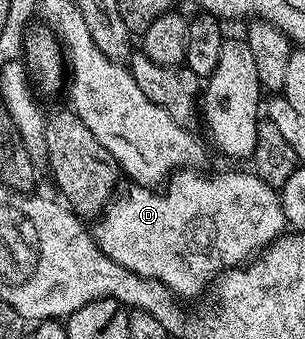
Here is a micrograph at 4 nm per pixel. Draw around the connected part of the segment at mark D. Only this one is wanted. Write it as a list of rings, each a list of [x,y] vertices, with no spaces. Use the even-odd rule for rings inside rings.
[[[182,169],[169,176],[163,189],[130,186],[130,191],[122,190],[92,224],[93,240],[104,255],[123,265],[123,269],[145,279],[159,281],[182,300],[193,299],[203,294],[205,286],[208,283],[210,286],[221,272],[250,262],[269,244],[286,234],[287,224],[278,188],[267,185],[255,173],[246,171],[200,175],[200,170]]]

